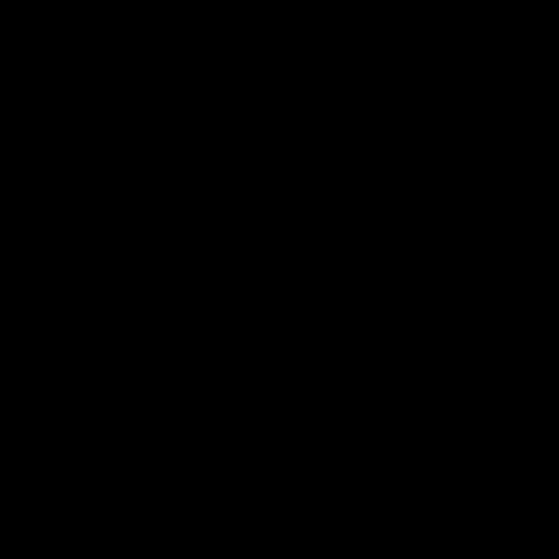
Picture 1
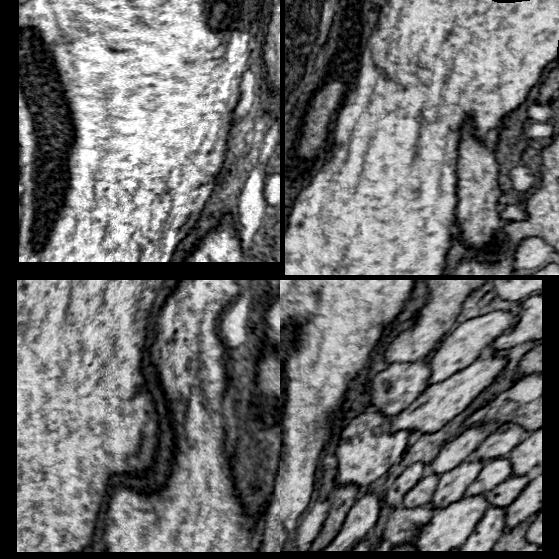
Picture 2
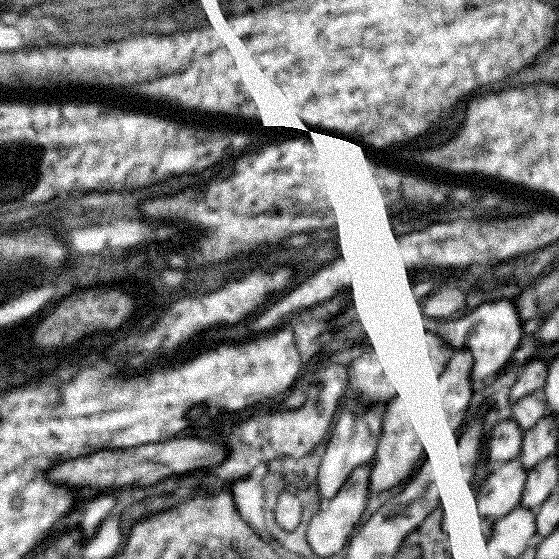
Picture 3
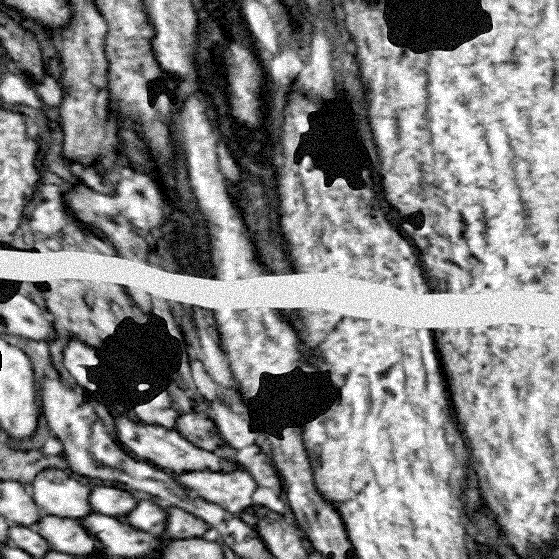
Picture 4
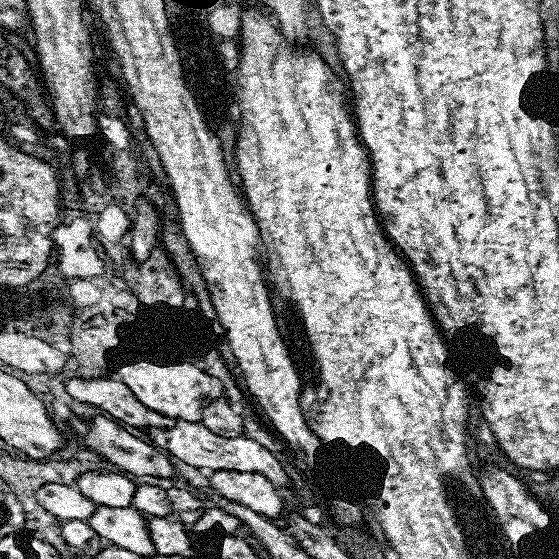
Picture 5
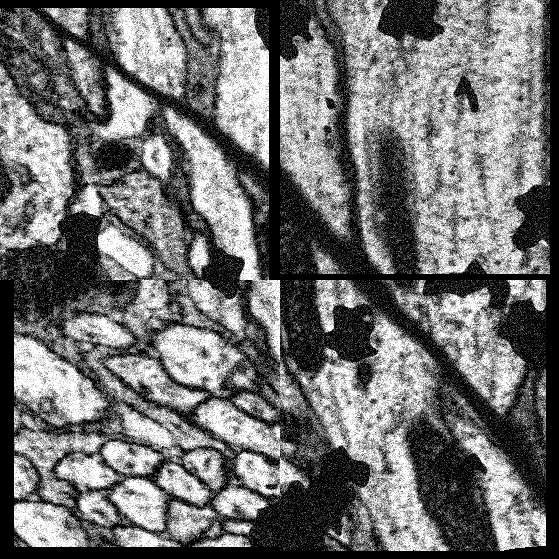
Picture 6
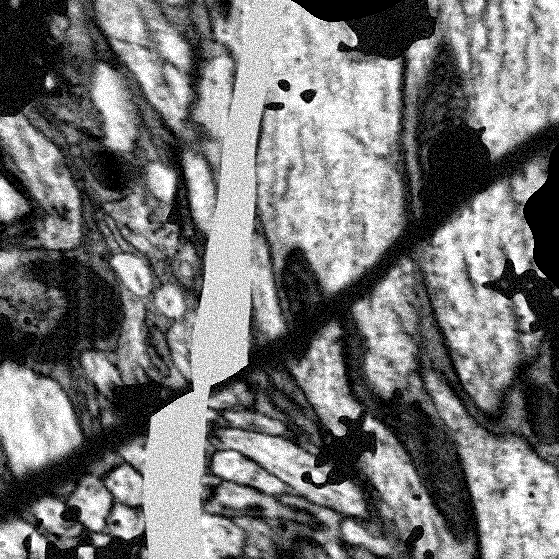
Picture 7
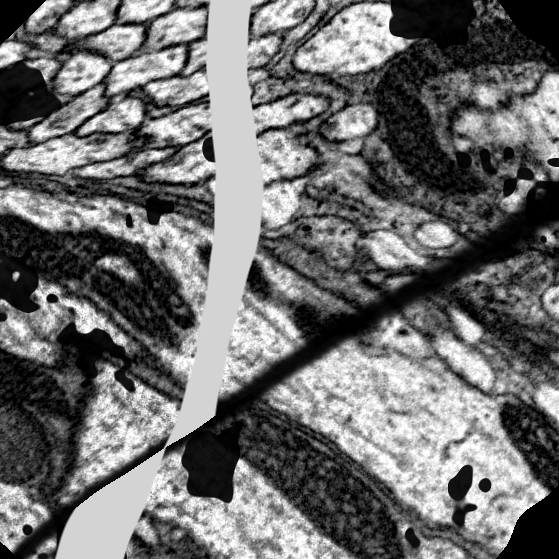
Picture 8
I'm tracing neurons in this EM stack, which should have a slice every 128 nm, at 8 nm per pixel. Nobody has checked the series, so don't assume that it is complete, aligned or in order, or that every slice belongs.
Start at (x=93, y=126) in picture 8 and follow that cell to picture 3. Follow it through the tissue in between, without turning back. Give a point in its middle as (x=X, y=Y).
(x=490, y=334)

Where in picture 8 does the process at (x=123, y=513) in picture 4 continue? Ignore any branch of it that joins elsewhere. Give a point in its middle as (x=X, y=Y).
(x=126, y=74)

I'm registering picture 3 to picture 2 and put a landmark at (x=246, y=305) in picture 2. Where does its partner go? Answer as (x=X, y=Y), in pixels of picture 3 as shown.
(x=302, y=228)

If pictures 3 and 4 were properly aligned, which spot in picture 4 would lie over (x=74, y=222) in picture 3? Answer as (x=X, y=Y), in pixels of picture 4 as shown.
(x=330, y=68)

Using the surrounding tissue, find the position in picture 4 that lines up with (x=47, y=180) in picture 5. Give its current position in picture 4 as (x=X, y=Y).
(x=39, y=135)

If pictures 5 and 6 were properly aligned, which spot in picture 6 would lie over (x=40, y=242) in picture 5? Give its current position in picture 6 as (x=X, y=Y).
(x=45, y=217)

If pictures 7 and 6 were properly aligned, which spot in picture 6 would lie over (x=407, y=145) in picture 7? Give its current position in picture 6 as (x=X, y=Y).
(x=350, y=136)

